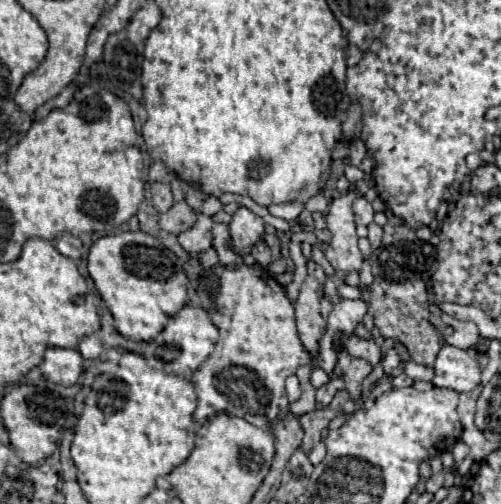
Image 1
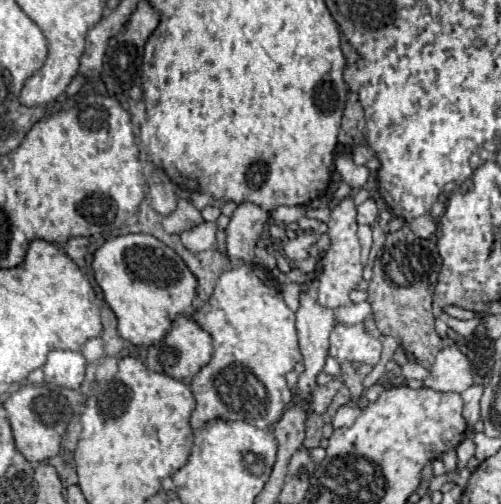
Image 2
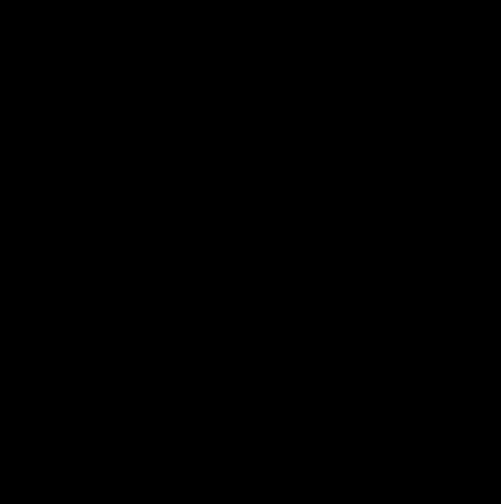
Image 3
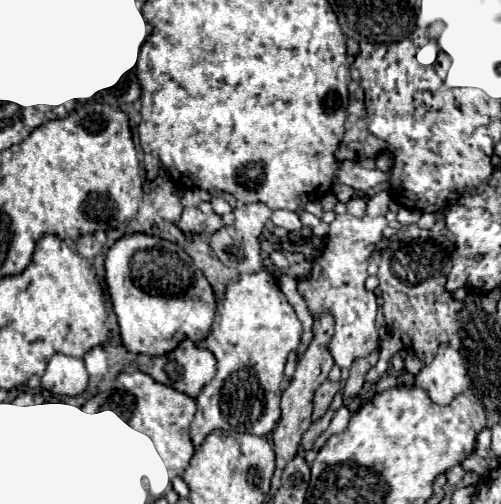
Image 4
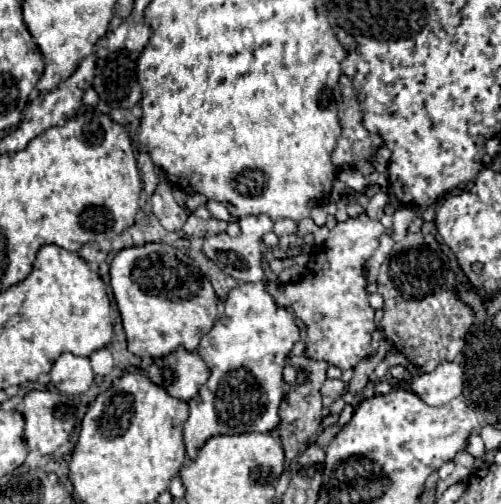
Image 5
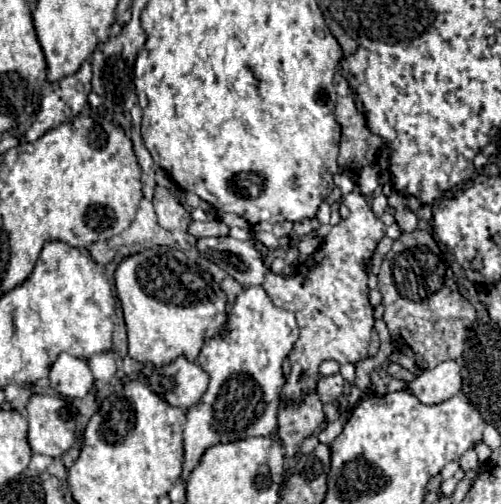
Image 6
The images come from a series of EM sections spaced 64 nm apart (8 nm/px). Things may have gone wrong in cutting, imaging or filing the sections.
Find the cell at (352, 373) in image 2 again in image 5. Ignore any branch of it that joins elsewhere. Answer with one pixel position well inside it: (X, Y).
(361, 374)

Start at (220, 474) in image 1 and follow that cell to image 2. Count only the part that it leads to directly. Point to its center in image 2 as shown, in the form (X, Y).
(231, 461)

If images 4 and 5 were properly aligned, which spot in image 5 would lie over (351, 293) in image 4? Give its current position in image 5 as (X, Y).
(346, 303)

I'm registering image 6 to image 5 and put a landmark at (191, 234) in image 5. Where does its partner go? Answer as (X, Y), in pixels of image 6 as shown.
(191, 235)

